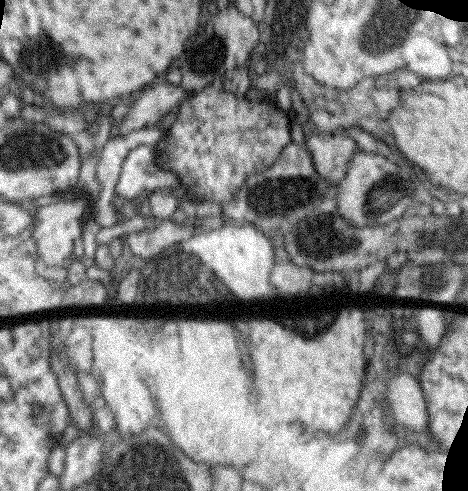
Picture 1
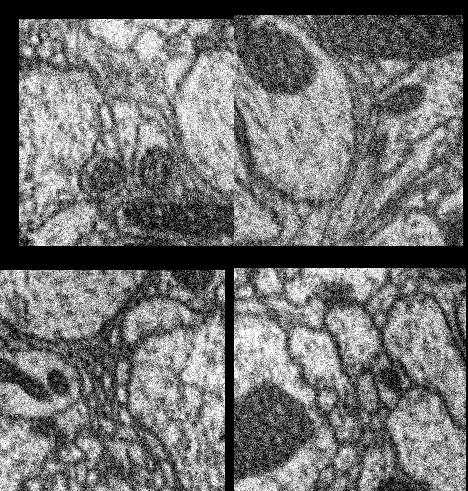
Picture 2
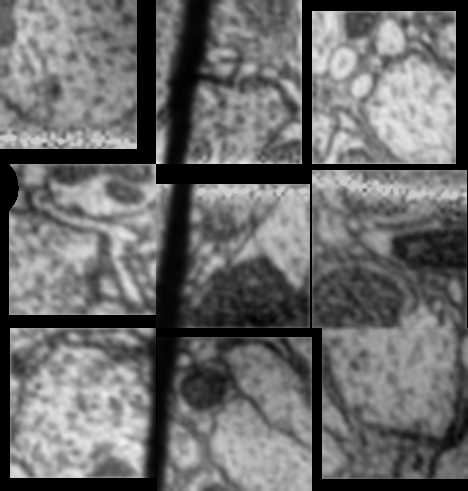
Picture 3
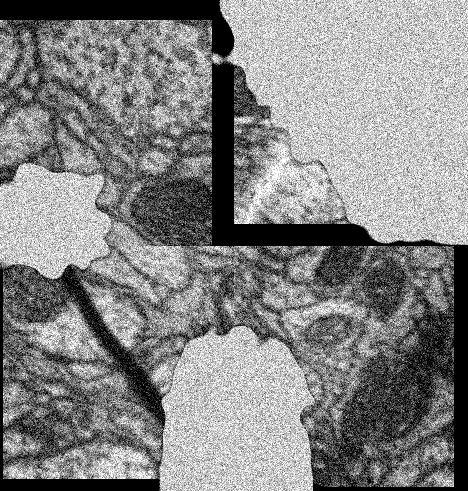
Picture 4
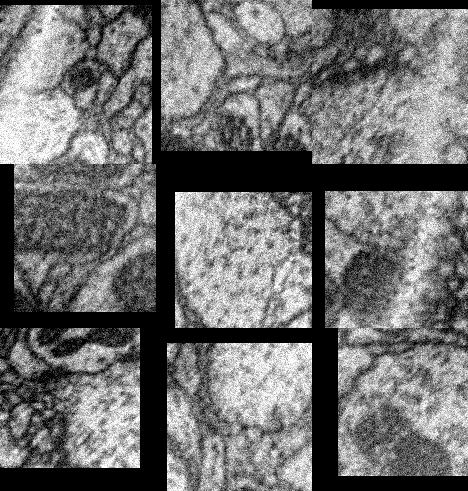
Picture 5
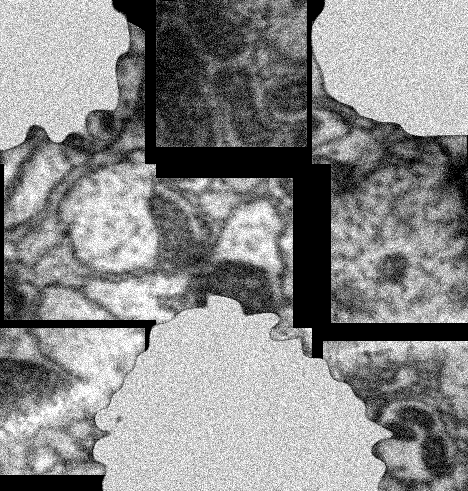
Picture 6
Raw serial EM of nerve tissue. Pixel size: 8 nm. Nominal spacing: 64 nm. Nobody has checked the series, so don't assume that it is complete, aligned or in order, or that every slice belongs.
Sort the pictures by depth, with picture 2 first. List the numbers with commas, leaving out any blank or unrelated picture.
2, 5, 6, 3, 4, 1

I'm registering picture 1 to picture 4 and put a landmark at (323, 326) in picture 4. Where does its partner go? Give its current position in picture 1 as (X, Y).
(378, 186)

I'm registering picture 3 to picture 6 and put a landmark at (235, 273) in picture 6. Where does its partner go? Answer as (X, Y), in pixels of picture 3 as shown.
(272, 280)

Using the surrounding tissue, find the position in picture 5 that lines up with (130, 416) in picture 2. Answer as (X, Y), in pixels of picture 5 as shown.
(459, 216)

